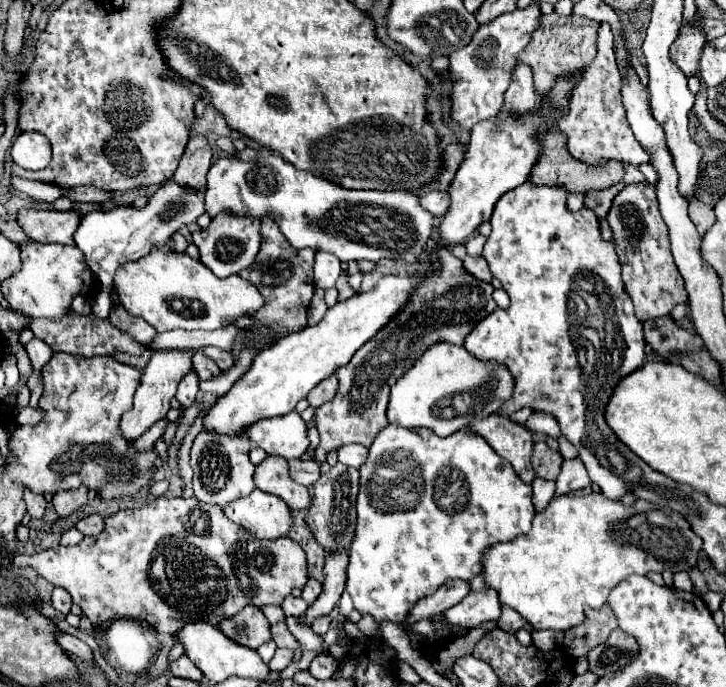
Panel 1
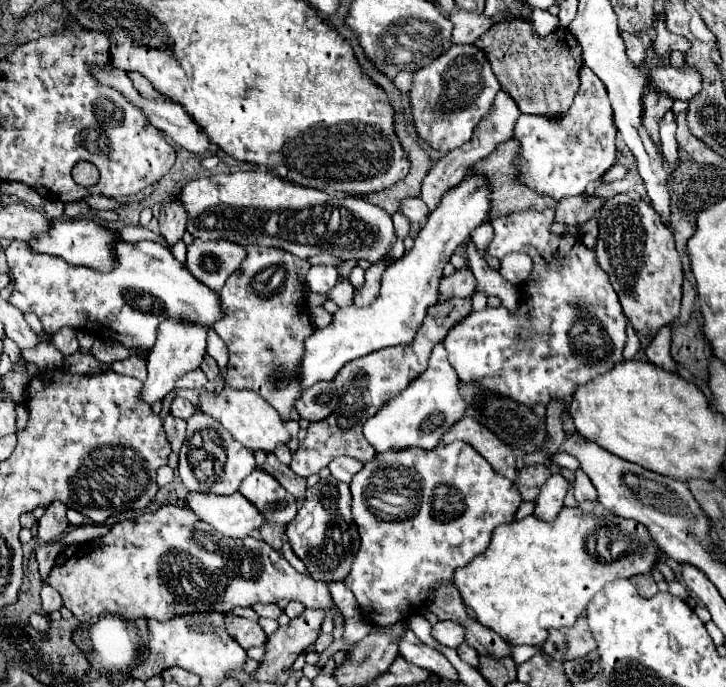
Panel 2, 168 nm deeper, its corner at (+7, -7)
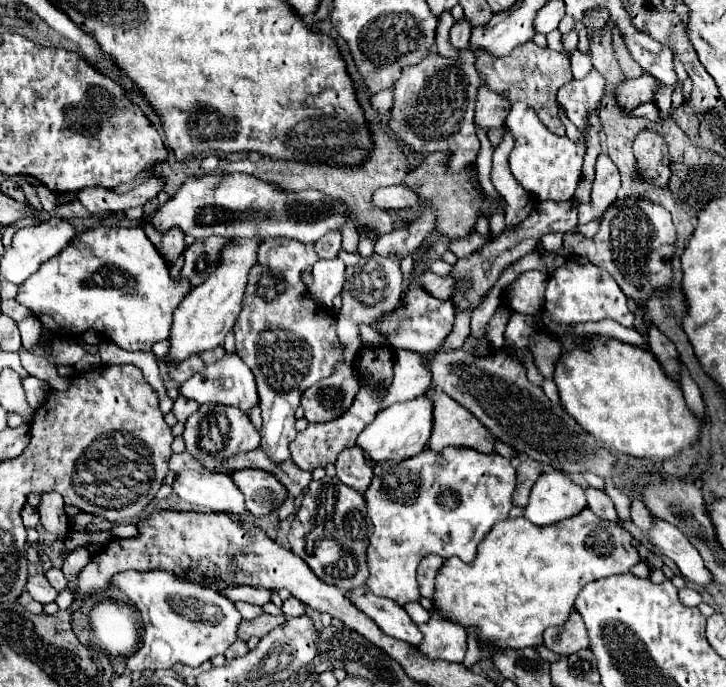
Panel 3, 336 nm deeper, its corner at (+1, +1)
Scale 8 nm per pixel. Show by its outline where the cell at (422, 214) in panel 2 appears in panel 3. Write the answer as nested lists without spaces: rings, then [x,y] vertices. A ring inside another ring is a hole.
[[[388,186],[388,188],[378,188],[372,194],[372,204],[382,208],[382,210],[400,210],[400,208],[410,208],[416,204],[416,194],[408,192],[404,186]]]

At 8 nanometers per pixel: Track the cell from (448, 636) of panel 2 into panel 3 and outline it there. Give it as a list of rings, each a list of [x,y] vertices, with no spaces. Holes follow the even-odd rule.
[[[432,616],[426,624],[418,626],[424,634],[416,650],[430,660],[448,660],[462,662],[466,654],[466,630],[458,624],[446,622],[438,616]]]

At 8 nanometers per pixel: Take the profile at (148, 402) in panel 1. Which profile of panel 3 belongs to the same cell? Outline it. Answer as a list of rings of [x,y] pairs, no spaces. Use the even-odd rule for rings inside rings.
[[[256,236],[230,240],[220,254],[214,274],[204,284],[190,290],[188,296],[184,296],[184,300],[174,310],[174,324],[172,324],[172,332],[168,338],[170,354],[164,358],[166,364],[186,360],[192,354],[216,348],[224,342],[226,334],[232,330],[236,322],[236,316],[242,310],[242,296],[248,284],[248,272],[256,264],[256,254],[258,254],[260,244],[262,240]]]

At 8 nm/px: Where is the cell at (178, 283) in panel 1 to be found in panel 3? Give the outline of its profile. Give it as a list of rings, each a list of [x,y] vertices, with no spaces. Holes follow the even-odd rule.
[[[96,226],[76,234],[64,252],[46,260],[32,278],[24,280],[24,284],[18,288],[16,300],[20,300],[20,304],[26,306],[54,336],[80,336],[86,330],[94,330],[100,336],[112,340],[122,350],[150,352],[154,342],[168,338],[168,312],[180,304],[188,288],[188,282],[182,278],[172,282],[168,270],[168,264],[160,260],[160,254],[156,248],[152,248],[152,242],[140,226]]]

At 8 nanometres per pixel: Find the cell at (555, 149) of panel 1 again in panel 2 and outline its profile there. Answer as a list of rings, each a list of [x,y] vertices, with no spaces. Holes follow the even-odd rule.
[[[510,138],[506,142],[502,142],[486,160],[482,160],[482,164],[476,164],[472,170],[474,172],[482,172],[490,178],[492,184],[492,210],[488,218],[500,216],[500,214],[508,214],[508,212],[516,212],[516,210],[526,210],[526,208],[534,208],[534,210],[546,210],[546,208],[556,208],[558,200],[554,200],[552,196],[546,194],[538,194],[532,188],[528,188],[522,180],[520,180],[520,168],[516,168],[516,156],[520,152],[520,142],[516,138]]]

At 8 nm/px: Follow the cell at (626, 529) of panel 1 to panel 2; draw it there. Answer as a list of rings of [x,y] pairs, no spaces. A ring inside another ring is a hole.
[[[564,506],[554,520],[542,520],[536,514],[530,514],[524,520],[496,528],[486,552],[478,554],[466,568],[458,568],[458,572],[454,572],[454,584],[458,586],[464,602],[472,606],[476,618],[484,626],[490,626],[508,644],[534,646],[544,644],[552,628],[572,626],[584,614],[586,604],[604,584],[616,578],[648,574],[662,558],[662,548],[642,524],[620,516],[600,518],[582,512],[578,506]]]

